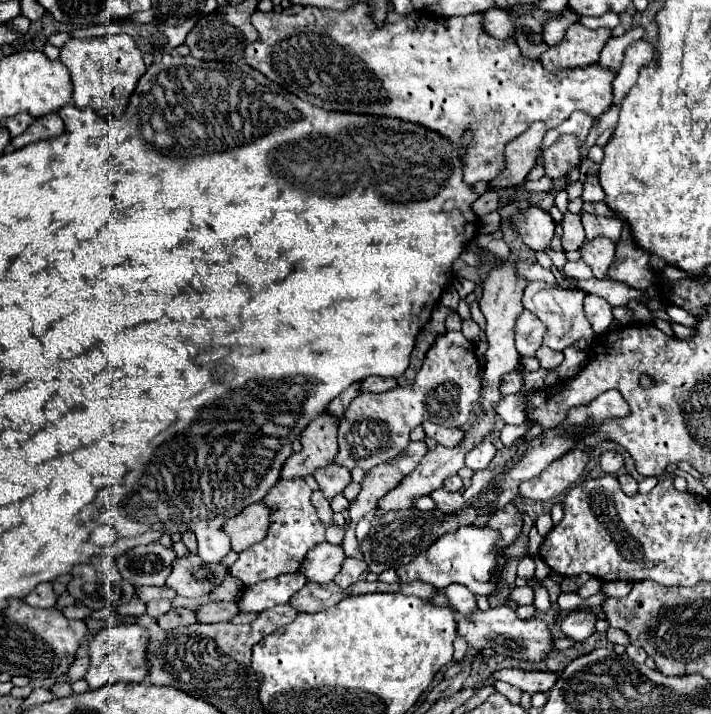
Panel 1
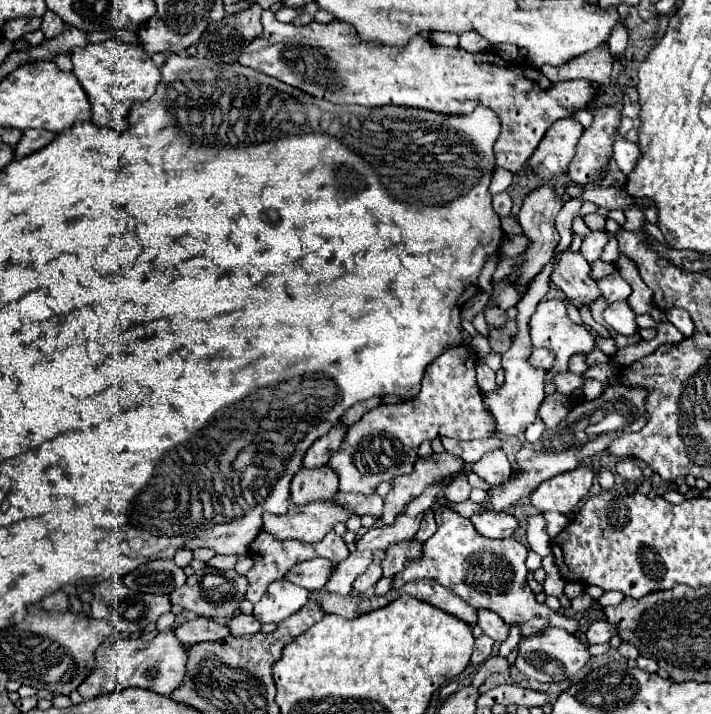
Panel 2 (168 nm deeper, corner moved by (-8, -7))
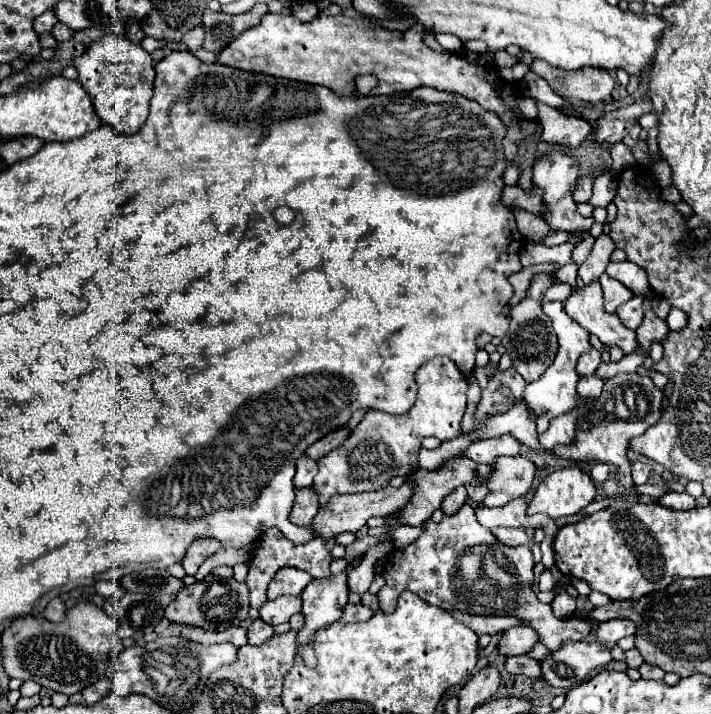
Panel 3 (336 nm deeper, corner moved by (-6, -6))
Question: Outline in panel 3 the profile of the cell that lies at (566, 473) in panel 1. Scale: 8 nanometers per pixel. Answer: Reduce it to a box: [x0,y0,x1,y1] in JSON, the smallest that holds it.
[526,466,596,518]

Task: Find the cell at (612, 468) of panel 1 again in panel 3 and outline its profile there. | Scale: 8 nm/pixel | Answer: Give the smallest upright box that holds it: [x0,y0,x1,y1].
[632,462,650,484]

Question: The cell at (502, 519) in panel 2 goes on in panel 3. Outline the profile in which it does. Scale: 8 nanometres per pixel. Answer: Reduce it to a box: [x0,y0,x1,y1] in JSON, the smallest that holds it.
[492,528,540,560]

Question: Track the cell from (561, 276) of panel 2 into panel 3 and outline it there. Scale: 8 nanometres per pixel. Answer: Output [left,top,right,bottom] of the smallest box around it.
[564,282,638,354]

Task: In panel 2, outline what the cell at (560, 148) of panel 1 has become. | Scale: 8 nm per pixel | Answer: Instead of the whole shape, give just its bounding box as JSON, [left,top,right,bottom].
[568,107,620,185]

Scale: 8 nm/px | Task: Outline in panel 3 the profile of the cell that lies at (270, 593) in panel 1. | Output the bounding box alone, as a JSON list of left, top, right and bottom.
[260,596,302,626]

